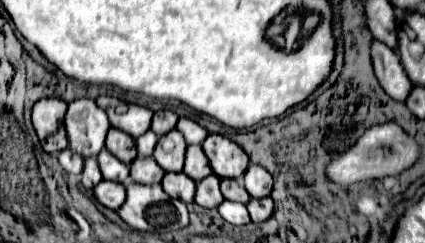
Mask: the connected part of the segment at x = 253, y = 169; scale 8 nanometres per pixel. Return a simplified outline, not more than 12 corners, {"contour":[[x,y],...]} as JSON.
{"contour":[[260,165],[244,173],[244,187],[252,197],[272,193],[272,175]]}

